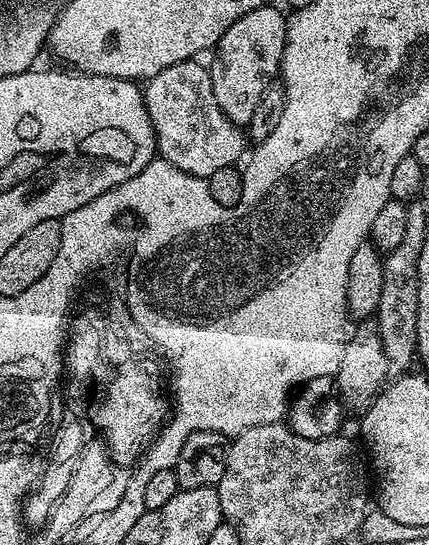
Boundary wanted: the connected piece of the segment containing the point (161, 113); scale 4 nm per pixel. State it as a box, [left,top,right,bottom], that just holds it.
[143,59,247,179]

